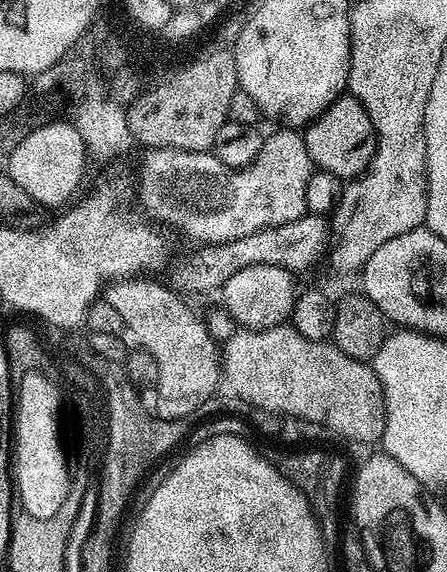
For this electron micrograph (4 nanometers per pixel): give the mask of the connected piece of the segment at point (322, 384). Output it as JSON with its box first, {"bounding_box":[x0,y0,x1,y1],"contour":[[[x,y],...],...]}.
{"bounding_box":[221,323,387,444],"contour":[[[290,323],[278,324],[272,328],[258,330],[236,330],[228,340],[222,341],[221,344],[221,376],[226,383],[226,387],[232,393],[235,391],[245,403],[252,404],[252,409],[261,412],[278,412],[281,416],[295,416],[299,420],[322,424],[328,433],[336,432],[337,435],[344,436],[347,440],[356,440],[359,444],[367,444],[370,440],[375,440],[375,442],[382,441],[385,422],[387,421],[387,407],[383,397],[383,387],[377,378],[374,367],[362,360],[349,358],[343,351],[335,347],[334,343],[305,338],[305,334],[301,334],[298,330],[292,328]]]}

